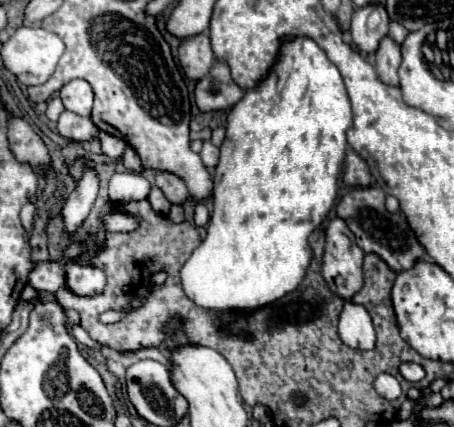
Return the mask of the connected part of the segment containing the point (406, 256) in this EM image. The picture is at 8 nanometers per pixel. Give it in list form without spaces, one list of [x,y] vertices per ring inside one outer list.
[[[356,188],[338,202],[336,212],[342,220],[346,220],[348,228],[356,236],[356,244],[364,252],[372,252],[372,254],[380,256],[380,260],[384,260],[388,264],[388,268],[392,268],[394,272],[410,270],[418,260],[426,258],[426,250],[418,242],[406,216],[402,212],[390,214],[384,208],[384,198],[386,198],[386,192],[382,188]]]

